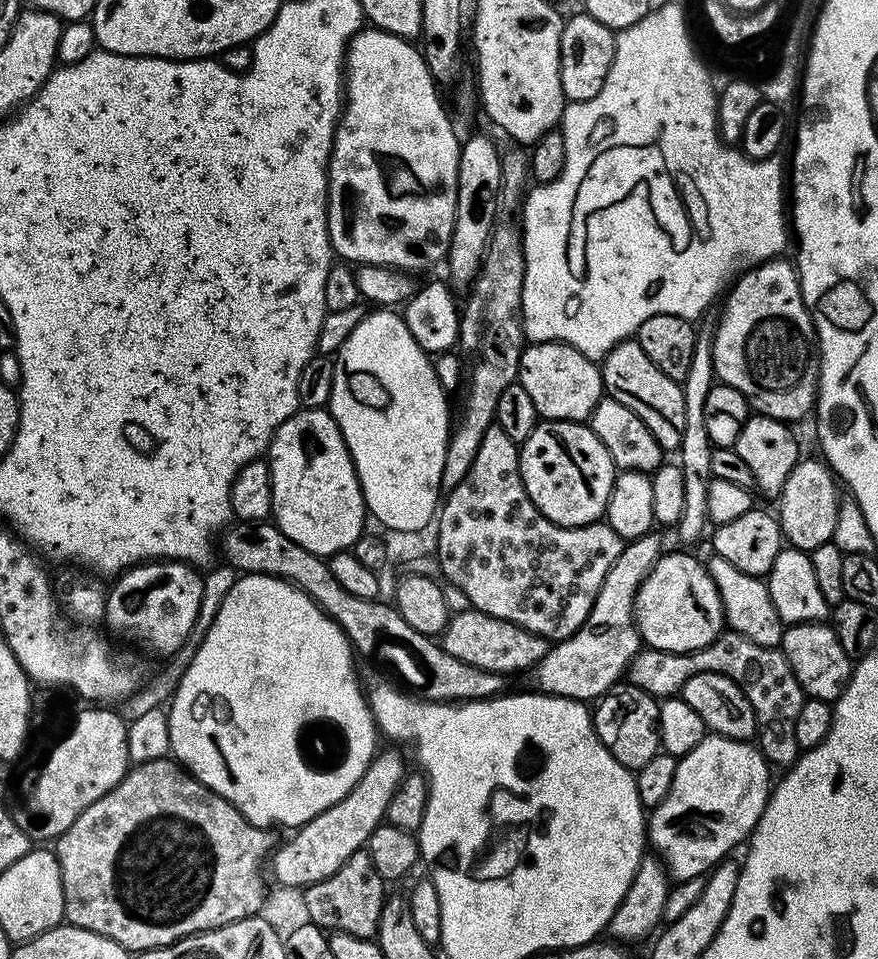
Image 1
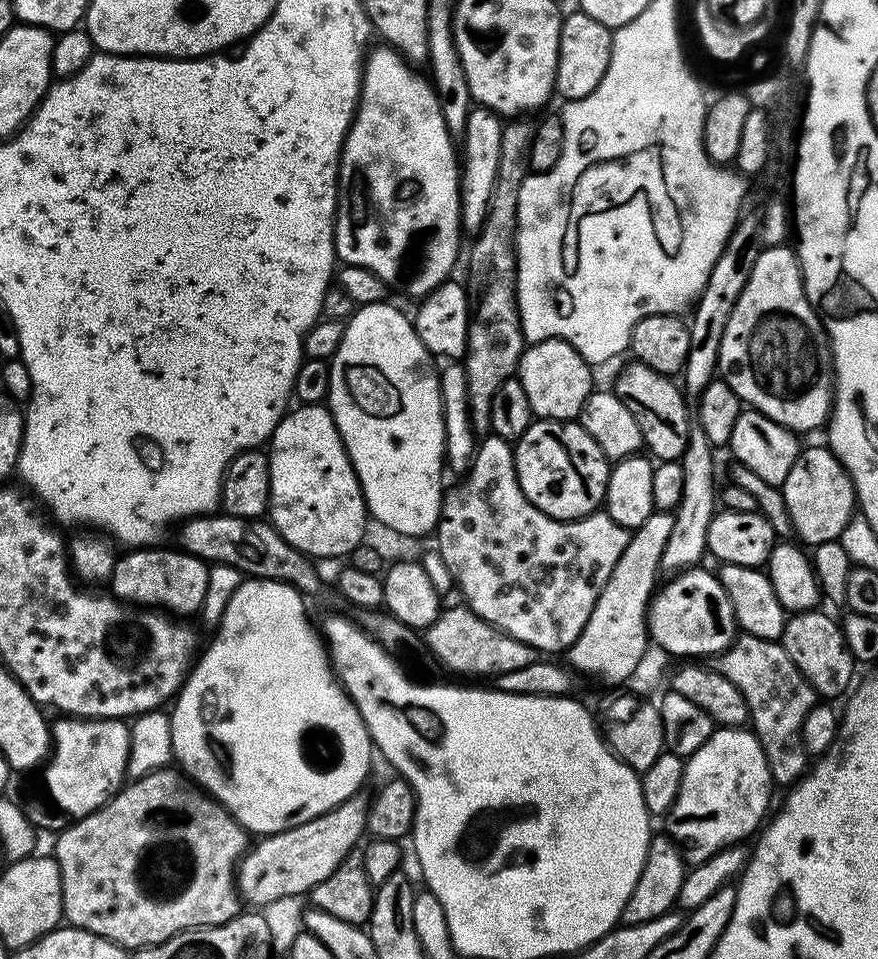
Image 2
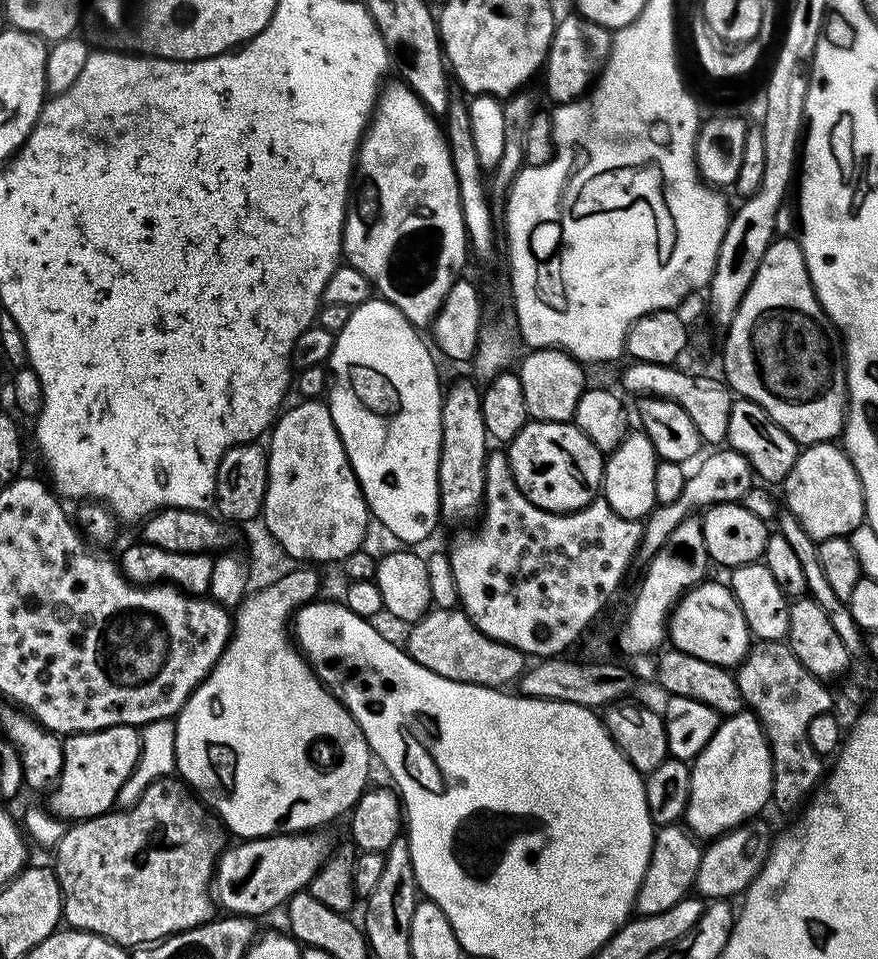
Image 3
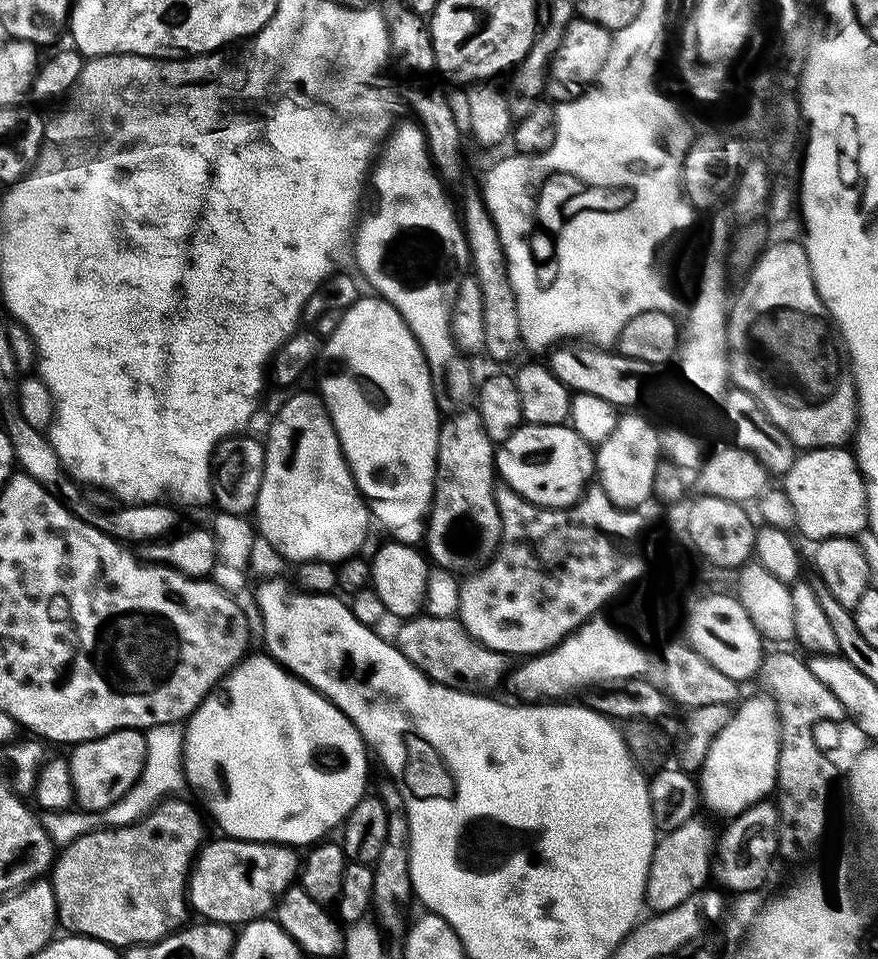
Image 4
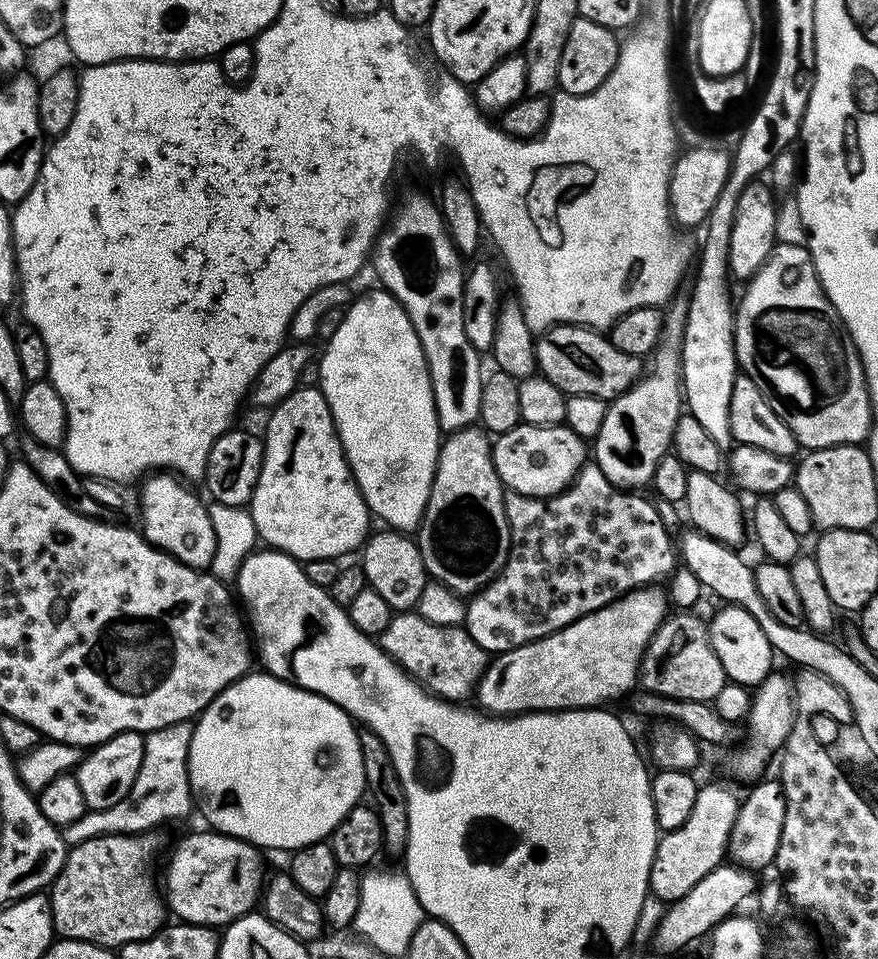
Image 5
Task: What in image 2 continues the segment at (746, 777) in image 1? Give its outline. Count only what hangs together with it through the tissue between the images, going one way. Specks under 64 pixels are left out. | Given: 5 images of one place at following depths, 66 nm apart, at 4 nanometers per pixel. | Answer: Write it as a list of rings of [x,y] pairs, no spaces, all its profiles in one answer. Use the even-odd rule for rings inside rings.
[[[717,727],[712,737],[694,755],[687,757],[678,798],[666,817],[667,835],[677,842],[682,842],[689,865],[701,864],[703,860],[709,860],[724,848],[744,842],[752,831],[755,833],[761,827],[772,791],[774,785],[768,769],[768,759],[766,754],[762,754],[762,746],[758,742],[755,731],[747,727]]]

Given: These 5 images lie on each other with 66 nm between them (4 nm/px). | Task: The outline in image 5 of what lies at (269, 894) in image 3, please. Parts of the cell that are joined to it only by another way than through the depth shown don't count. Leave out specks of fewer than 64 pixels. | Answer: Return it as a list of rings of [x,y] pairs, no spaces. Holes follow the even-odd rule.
[[[215,830],[208,832],[192,832],[184,836],[176,844],[172,857],[168,860],[168,869],[164,872],[162,892],[166,897],[166,908],[169,913],[176,915],[177,921],[185,924],[203,924],[205,926],[227,926],[239,916],[249,915],[252,908],[257,907],[262,896],[262,889],[266,883],[266,871],[260,861],[261,853],[257,845],[246,840],[238,840],[235,836],[225,836]]]

